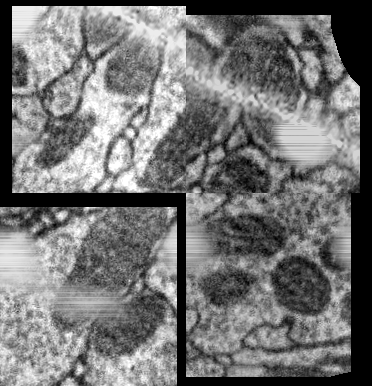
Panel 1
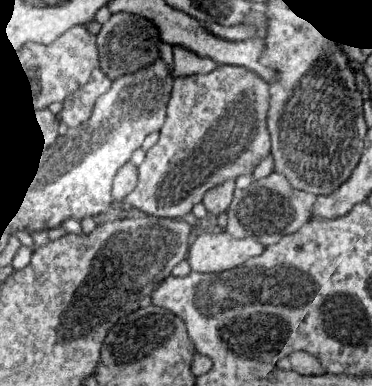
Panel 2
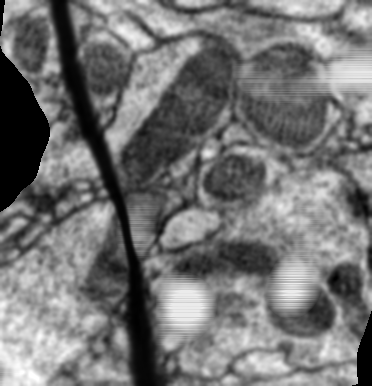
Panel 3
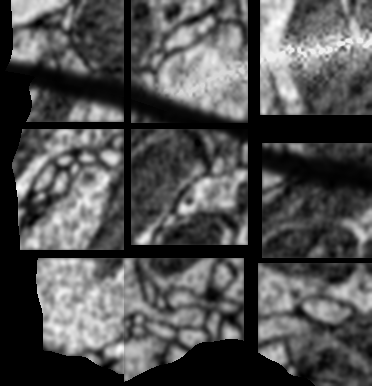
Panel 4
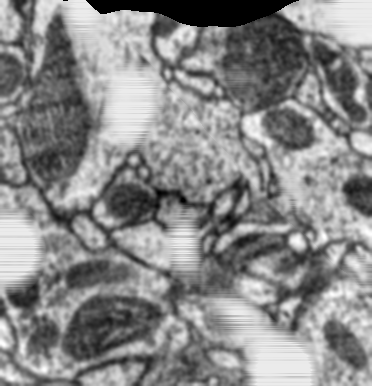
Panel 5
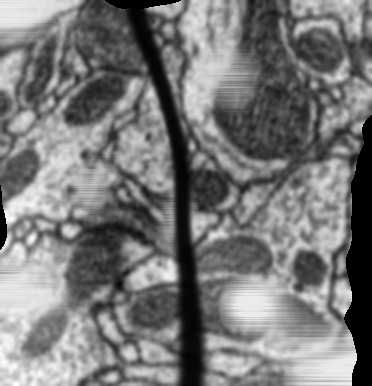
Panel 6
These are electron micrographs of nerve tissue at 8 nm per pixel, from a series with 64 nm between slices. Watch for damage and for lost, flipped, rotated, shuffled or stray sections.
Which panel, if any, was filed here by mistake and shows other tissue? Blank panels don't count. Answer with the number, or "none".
none

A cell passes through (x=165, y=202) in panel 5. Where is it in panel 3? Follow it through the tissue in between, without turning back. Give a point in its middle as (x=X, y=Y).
(x=179, y=168)

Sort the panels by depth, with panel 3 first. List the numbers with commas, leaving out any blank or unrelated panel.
3, 1, 2, 4, 6, 5

